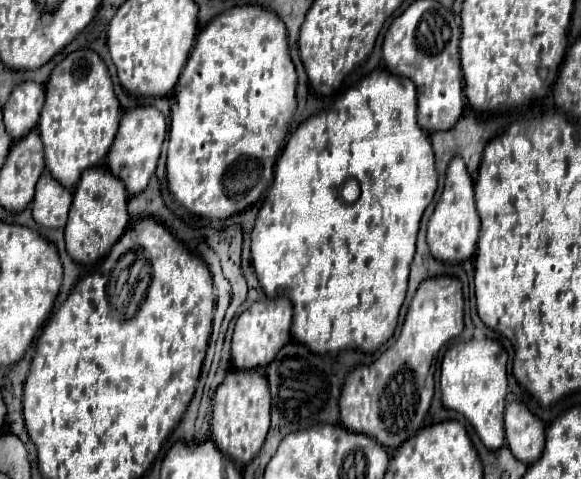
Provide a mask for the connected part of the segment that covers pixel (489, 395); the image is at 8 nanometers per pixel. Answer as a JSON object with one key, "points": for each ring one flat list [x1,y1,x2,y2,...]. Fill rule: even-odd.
{"points":[[471,339,451,345,441,365,441,401,445,409,459,411,477,431,487,449,505,445,505,395,507,395,507,351,495,339]]}

